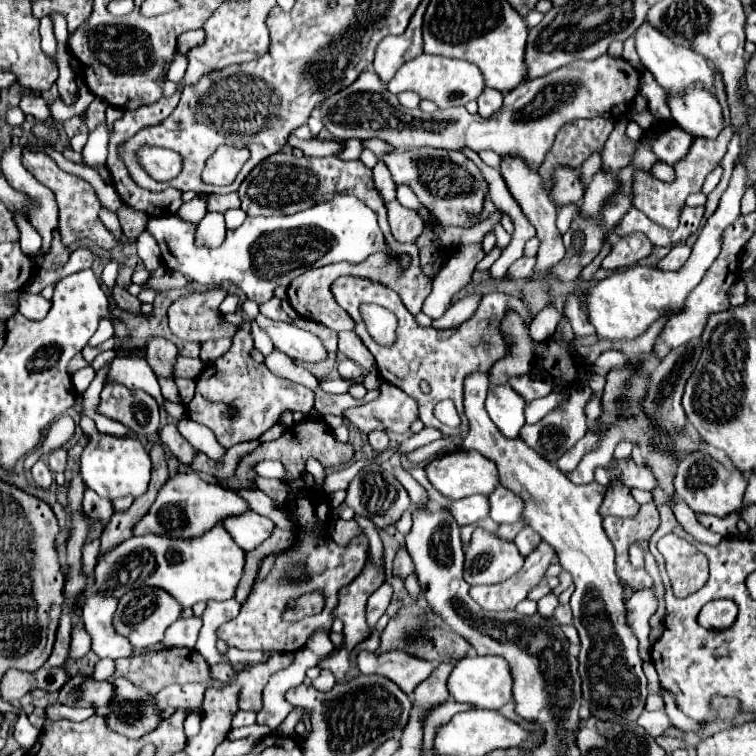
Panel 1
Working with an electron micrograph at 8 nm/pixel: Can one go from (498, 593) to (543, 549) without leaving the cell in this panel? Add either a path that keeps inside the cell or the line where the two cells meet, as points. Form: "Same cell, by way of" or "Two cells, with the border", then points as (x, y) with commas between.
Same cell, by way of (543, 562)

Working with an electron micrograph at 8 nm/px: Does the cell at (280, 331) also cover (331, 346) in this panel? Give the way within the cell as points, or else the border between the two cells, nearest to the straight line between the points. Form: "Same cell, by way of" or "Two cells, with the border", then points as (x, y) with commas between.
Two cells, with the border (286, 321), (294, 324), (297, 328), (308, 330), (311, 334), (317, 336), (328, 353)

